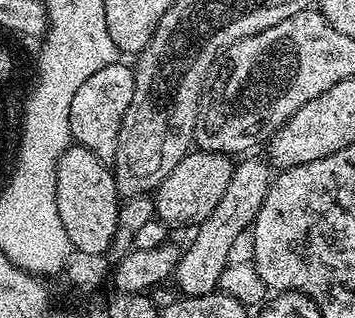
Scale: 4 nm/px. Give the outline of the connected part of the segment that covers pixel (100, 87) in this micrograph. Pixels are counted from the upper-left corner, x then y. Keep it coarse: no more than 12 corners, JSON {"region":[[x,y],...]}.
{"region":[[134,69],[93,72],[69,108],[72,139],[114,163]]}

